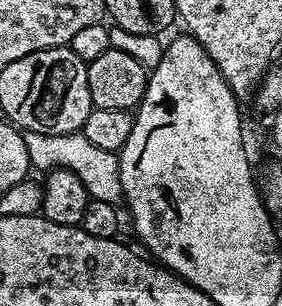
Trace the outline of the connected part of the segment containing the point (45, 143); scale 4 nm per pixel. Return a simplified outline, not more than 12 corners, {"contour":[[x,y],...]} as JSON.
{"contour":[[27,132],[28,162],[73,170],[91,200],[123,198],[119,156],[81,132]]}

